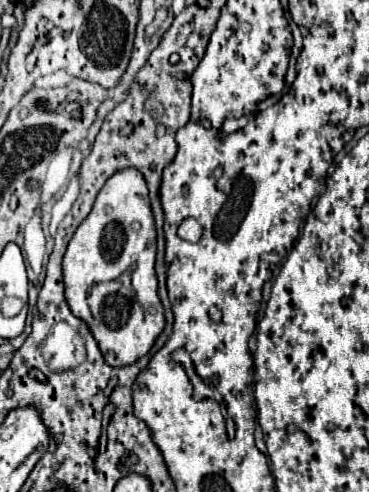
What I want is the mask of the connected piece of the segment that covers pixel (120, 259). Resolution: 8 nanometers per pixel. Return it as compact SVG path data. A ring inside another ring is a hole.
M136 168L118 170L106 180L92 212L76 228L62 262L68 306L90 326L110 366L134 364L164 330L154 258L156 226L144 176Z

